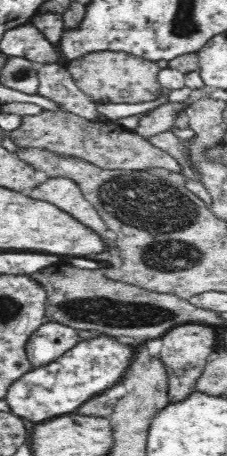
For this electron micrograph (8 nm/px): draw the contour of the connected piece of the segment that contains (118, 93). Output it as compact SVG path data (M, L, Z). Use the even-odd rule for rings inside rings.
M93 52L73 59L65 68L74 83L83 93L99 103L147 103L155 101L161 94L157 62L143 59L125 52Z

